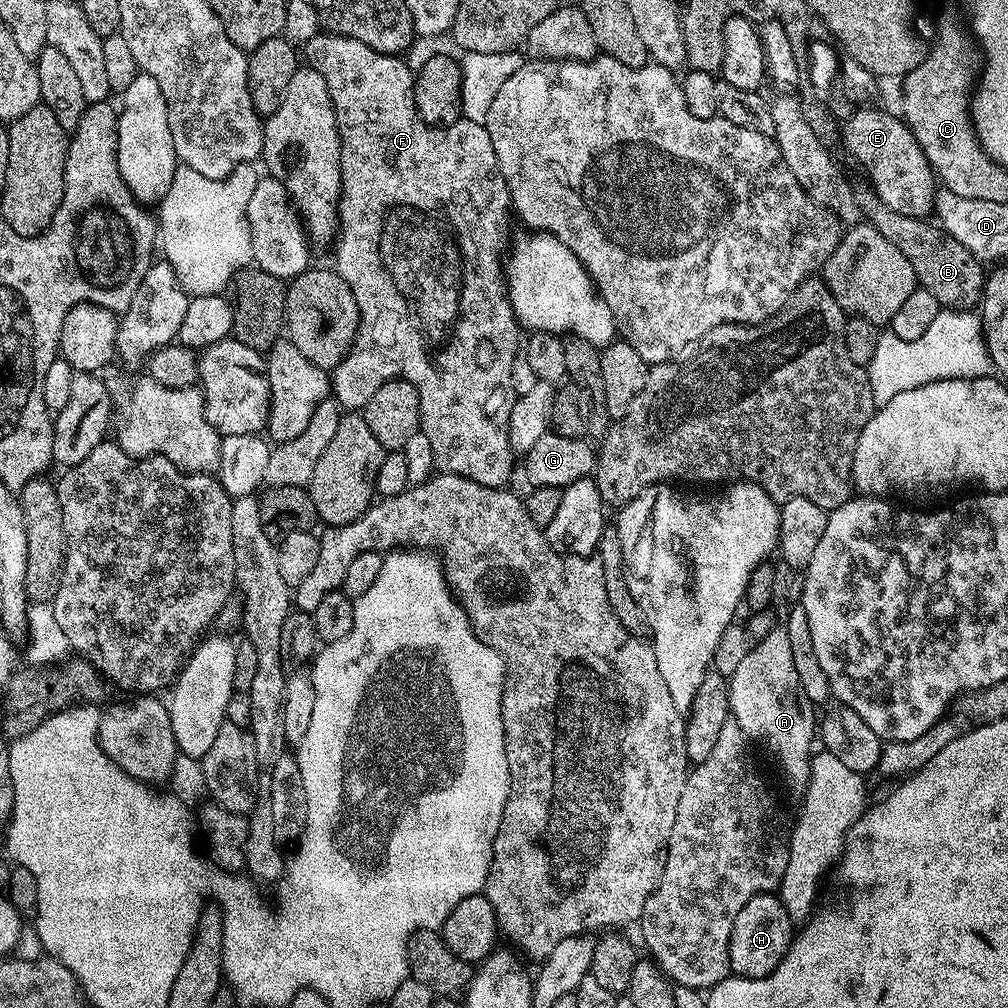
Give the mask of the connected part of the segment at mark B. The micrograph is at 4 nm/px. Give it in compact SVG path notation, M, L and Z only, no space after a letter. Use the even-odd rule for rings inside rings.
M866 190L866 192L857 191L855 197L863 219L872 224L878 230L878 234L882 234L882 238L890 238L890 242L894 242L894 246L898 246L898 250L902 250L902 254L906 254L906 258L910 258L910 266L914 266L917 285L925 288L930 294L934 294L934 298L938 298L941 309L972 310L979 305L984 295L986 272L985 269L980 269L982 267L981 261L973 256L970 250L966 250L966 246L959 244L953 236L945 234L939 227L933 226L931 228L928 225L930 223L925 222L923 219L907 217L888 209L872 190Z

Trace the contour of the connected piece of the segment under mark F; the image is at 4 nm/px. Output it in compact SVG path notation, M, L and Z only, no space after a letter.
M321 30L316 33L314 38L310 38L302 45L302 60L305 65L314 70L318 70L318 74L322 74L322 78L326 81L326 90L330 90L330 102L334 106L334 114L336 115L336 125L338 126L338 134L340 135L340 202L338 205L338 235L335 237L334 245L336 244L336 264L334 270L346 282L346 286L350 286L350 290L354 294L354 302L358 306L358 314L360 315L360 324L356 328L356 340L352 344L351 350L345 355L337 368L331 369L330 372L330 392L334 399L340 403L341 409L344 410L362 410L368 404L370 398L374 398L374 390L378 390L378 386L382 386L388 380L408 380L418 390L418 398L420 399L420 431L424 433L427 440L427 446L432 453L432 463L437 473L449 472L455 476L462 478L470 478L474 482L478 482L482 486L490 486L491 488L504 488L507 485L507 480L512 476L512 459L514 453L511 448L511 439L508 436L508 423L510 422L511 408L514 401L514 389L512 386L512 375L514 374L514 362L516 357L522 352L522 336L520 340L520 332L522 333L521 325L516 318L516 311L512 309L512 297L510 295L509 285L506 283L506 252L504 256L504 243L508 240L508 212L513 211L512 199L508 193L506 186L506 178L502 178L500 167L498 166L498 158L494 154L494 142L490 142L490 134L488 129L483 124L478 122L470 122L466 119L458 119L450 126L445 128L433 128L431 124L423 124L420 116L416 113L414 106L414 90L412 89L412 81L414 72L407 67L405 61L396 54L385 54L374 50L370 46L366 46L366 42L358 42L354 38L346 38L345 36L337 36L334 32Z

